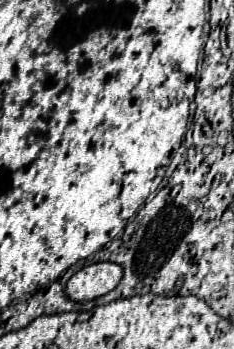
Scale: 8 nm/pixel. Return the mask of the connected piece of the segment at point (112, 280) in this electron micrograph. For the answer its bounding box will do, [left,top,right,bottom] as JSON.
[67,261,123,301]

